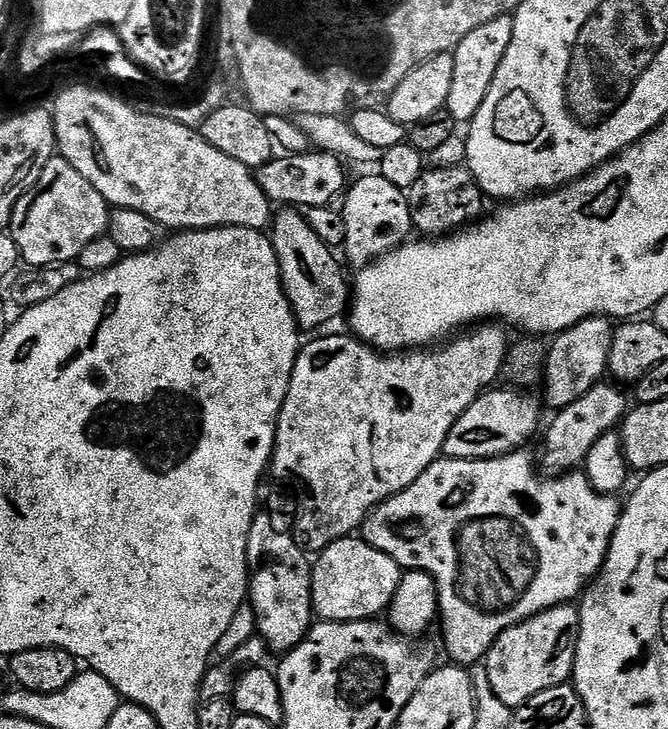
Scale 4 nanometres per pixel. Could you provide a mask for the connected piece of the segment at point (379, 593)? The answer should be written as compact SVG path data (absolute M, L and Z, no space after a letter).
M345 538L326 546L312 564L312 610L321 621L345 624L351 620L371 620L379 617L391 604L400 586L402 570L394 558L382 554L362 538Z

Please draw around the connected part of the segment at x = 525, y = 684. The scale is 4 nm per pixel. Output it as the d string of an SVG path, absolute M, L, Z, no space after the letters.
M559 604L557 608L540 612L537 616L532 616L529 620L524 620L521 624L516 624L510 630L503 632L486 657L488 677L494 694L498 694L498 698L502 698L502 702L506 702L508 708L515 710L521 708L530 698L542 694L542 690L550 690L560 684L569 683L574 670L579 637L580 610L572 604Z

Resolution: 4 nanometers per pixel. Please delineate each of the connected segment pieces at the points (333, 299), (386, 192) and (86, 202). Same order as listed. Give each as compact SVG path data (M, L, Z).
M292 206L277 211L270 225L270 239L297 325L304 330L318 330L330 318L344 316L350 304L349 281L344 281L344 272L332 253L335 251L313 230L307 215Z
M378 174L362 177L351 188L352 185L343 197L345 200L344 208L342 207L344 217L342 248L348 251L350 263L356 264L355 266L370 264L378 257L385 256L386 253L409 243L414 229L405 189L393 186Z
M57 154L46 162L46 170L34 182L34 186L18 198L10 225L12 241L18 246L21 261L29 269L55 268L57 264L70 264L79 261L82 246L94 238L105 235L108 230L110 205Z

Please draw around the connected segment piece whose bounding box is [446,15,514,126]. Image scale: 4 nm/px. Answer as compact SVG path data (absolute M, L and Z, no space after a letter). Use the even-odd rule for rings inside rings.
M506 15L478 26L478 30L470 30L470 34L458 42L456 51L452 53L454 78L450 78L450 98L446 105L457 125L464 126L471 122L482 102L486 102L486 94L490 94L490 82L494 82L494 74L498 74L502 54L506 54L510 46L510 38L514 38L514 22L511 15Z

